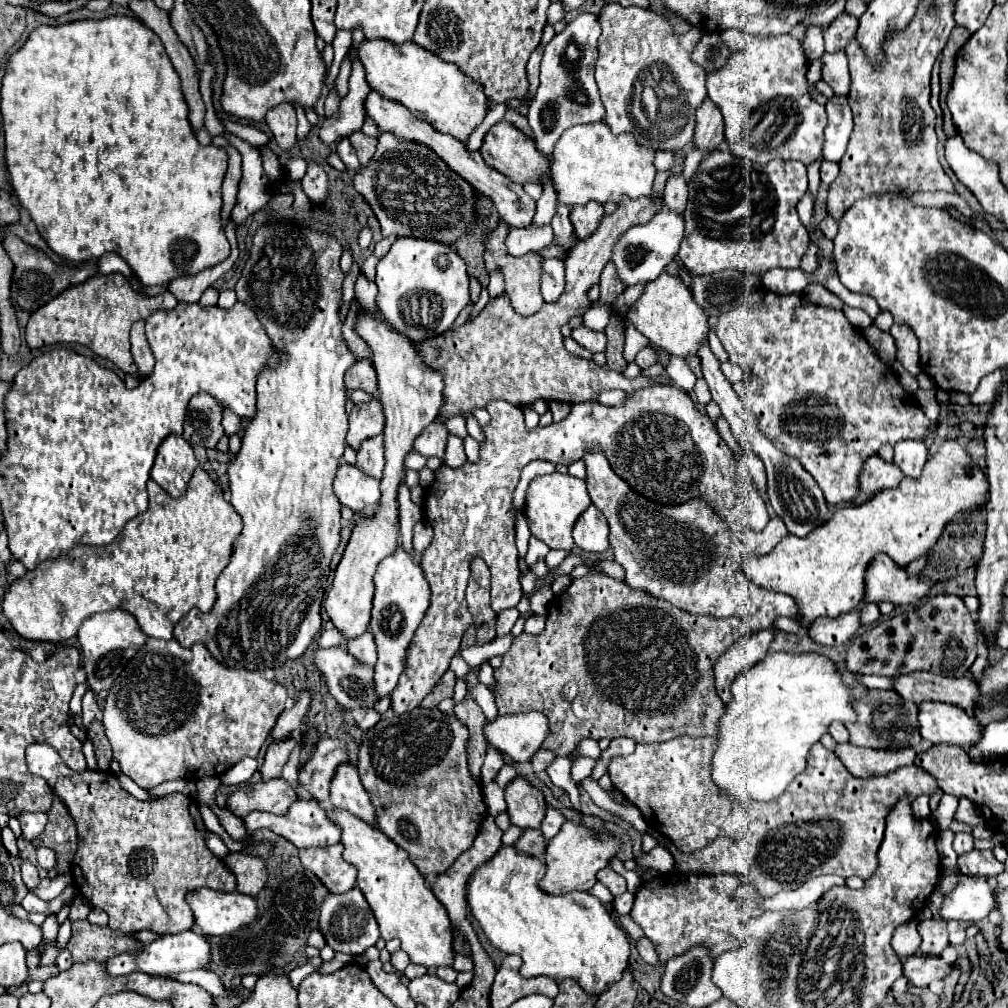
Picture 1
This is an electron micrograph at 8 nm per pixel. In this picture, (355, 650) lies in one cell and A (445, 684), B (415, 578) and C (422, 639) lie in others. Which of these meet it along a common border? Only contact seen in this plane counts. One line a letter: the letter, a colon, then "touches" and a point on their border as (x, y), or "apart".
A: apart
B: touches (375, 646)
C: apart

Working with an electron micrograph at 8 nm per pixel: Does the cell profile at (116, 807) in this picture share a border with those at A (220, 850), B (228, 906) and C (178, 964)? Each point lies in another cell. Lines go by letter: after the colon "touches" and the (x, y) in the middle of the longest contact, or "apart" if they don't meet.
A: touches (208, 847)
B: touches (199, 887)
C: touches (175, 933)

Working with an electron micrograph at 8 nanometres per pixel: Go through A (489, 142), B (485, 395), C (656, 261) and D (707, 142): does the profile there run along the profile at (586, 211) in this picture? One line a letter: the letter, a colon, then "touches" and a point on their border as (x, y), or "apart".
A: apart
B: touches (594, 230)
C: apart
D: apart

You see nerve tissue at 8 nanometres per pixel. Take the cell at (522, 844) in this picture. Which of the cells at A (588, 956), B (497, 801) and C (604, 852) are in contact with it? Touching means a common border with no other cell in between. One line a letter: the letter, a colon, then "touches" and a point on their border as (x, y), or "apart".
A: touches (526, 853)
B: apart
C: touches (543, 850)

